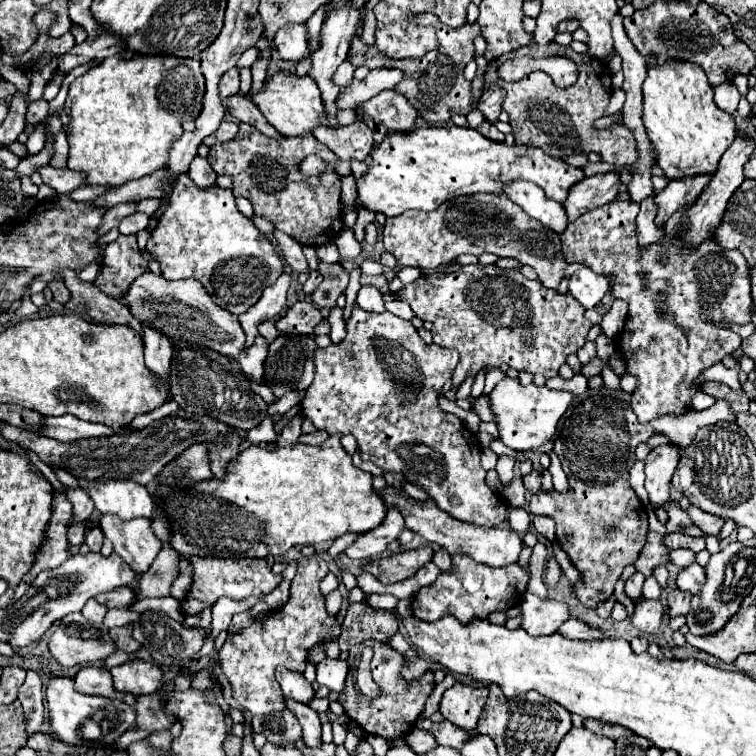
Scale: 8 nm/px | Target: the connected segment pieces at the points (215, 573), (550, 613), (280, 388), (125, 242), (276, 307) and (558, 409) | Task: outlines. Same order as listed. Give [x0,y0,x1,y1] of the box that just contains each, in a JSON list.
[[180,557,280,615],[520,593,568,635],[266,335,316,399],[94,235,148,303],[238,273,292,345],[488,379,572,451]]

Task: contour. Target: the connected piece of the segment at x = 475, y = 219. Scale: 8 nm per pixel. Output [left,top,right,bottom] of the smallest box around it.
[384,193,564,289]

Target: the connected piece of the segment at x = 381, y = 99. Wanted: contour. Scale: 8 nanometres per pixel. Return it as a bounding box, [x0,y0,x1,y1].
[360,89,418,131]

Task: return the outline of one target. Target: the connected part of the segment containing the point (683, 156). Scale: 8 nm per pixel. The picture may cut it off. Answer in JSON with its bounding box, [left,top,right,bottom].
[644,63,736,179]

